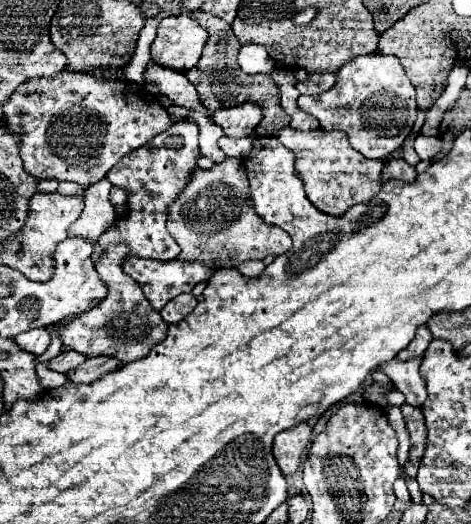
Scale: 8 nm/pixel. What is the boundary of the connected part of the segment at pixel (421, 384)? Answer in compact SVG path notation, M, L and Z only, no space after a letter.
M413 358L407 362L389 360L381 364L381 372L385 372L391 378L393 386L405 394L407 404L417 406L417 408L421 408L427 398L425 380L419 374L419 366L421 366L421 358Z

